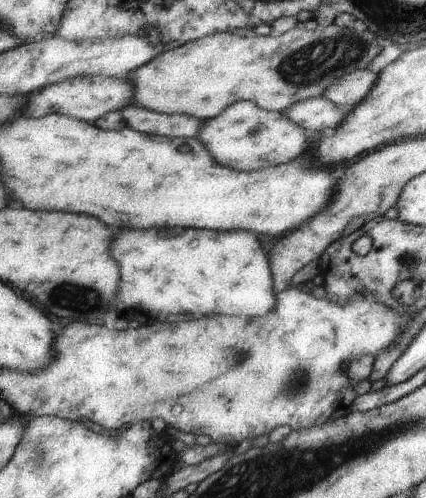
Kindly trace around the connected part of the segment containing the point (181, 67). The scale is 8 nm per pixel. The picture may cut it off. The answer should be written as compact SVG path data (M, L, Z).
M331 24L318 25L313 31L294 27L281 35L273 36L254 34L243 37L219 33L170 45L150 62L129 73L129 79L134 84L134 98L130 100L130 105L157 113L195 116L203 121L222 114L224 108L238 101L252 101L258 108L282 112L290 108L294 102L302 102L304 98L322 97L326 88L344 74L350 74L356 69L367 69L368 64L378 56L381 49L376 41L378 37L370 31L365 32L368 34L360 34L353 28L340 28Z

